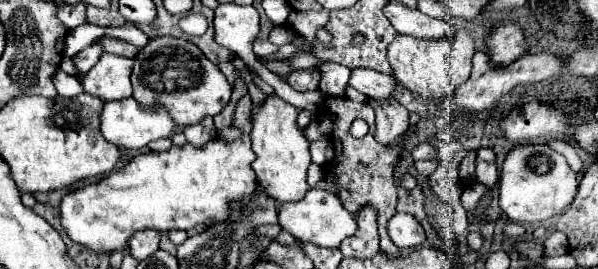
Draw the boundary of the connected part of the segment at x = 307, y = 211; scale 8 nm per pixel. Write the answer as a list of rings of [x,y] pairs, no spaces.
[[[311,188],[307,192],[307,196],[299,202],[283,204],[283,208],[279,208],[279,224],[283,230],[291,232],[297,240],[311,242],[311,244],[325,246],[325,248],[339,246],[343,238],[353,236],[357,230],[353,214],[349,214],[341,206],[341,200],[337,198],[337,194],[333,194],[329,190],[317,190],[317,188]]]

